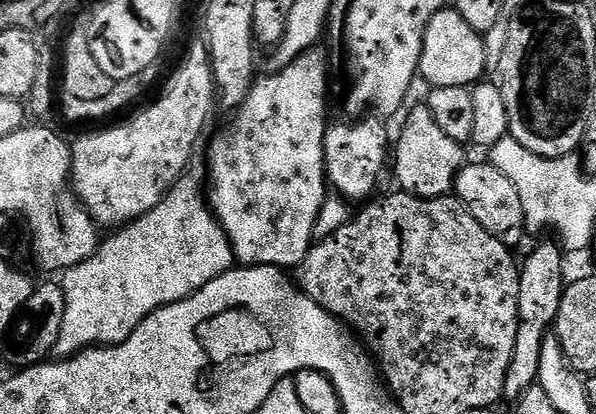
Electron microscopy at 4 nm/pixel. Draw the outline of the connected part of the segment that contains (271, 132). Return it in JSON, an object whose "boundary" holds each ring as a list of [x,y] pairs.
{"boundary":[[[316,47],[309,49],[301,57],[294,59],[294,63],[290,63],[290,67],[269,72],[269,77],[257,76],[252,82],[252,89],[246,95],[244,104],[235,114],[234,120],[236,122],[233,123],[232,130],[225,137],[214,138],[212,146],[206,149],[208,176],[211,185],[210,208],[230,239],[233,258],[241,266],[273,265],[275,269],[292,271],[303,263],[308,252],[312,250],[315,224],[318,223],[319,212],[322,211],[324,201],[330,197],[330,186],[324,172],[324,136],[330,124],[330,118],[328,118],[328,61],[318,50],[319,48]]]}

